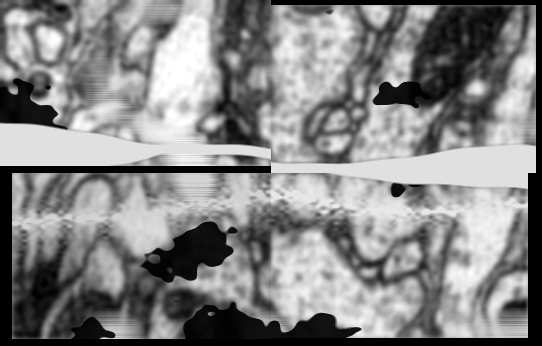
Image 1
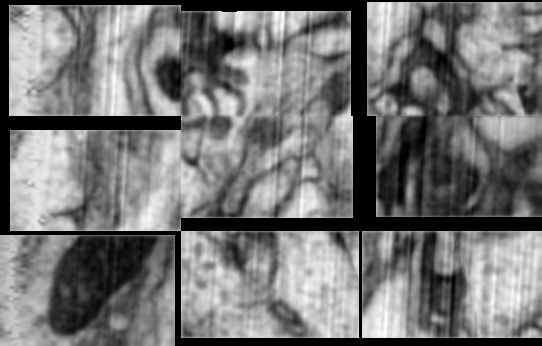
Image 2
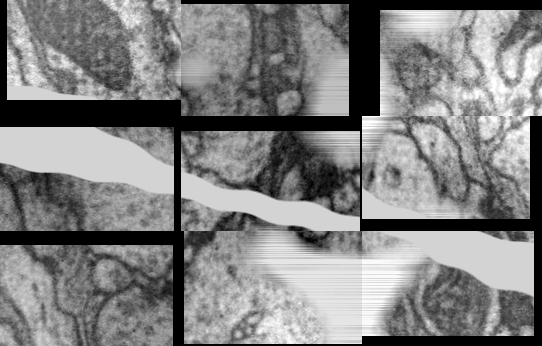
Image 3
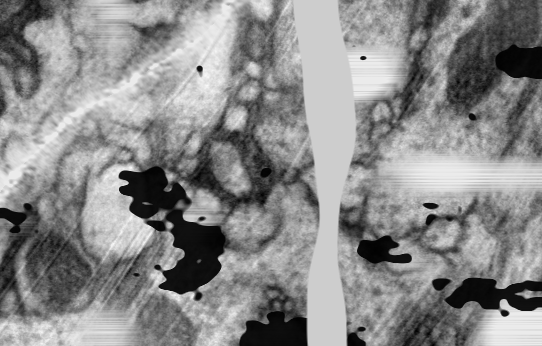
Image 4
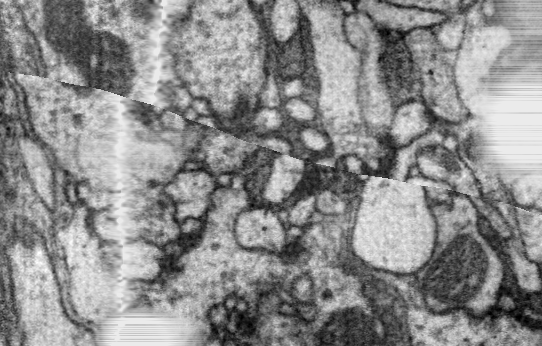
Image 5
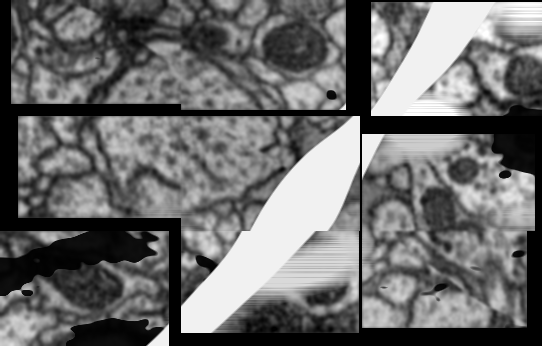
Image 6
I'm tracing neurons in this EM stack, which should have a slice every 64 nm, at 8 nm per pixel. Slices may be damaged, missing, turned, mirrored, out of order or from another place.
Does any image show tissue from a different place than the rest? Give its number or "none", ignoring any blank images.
6

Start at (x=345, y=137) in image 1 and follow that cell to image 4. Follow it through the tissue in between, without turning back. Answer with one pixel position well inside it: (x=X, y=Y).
(x=379, y=131)

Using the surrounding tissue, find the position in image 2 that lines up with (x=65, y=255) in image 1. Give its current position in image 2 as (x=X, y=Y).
(x=427, y=139)

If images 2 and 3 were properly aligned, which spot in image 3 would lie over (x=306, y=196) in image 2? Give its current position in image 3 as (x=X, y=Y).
(x=403, y=151)

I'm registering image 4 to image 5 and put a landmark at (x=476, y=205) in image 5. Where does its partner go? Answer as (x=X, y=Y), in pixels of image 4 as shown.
(x=35, y=195)

